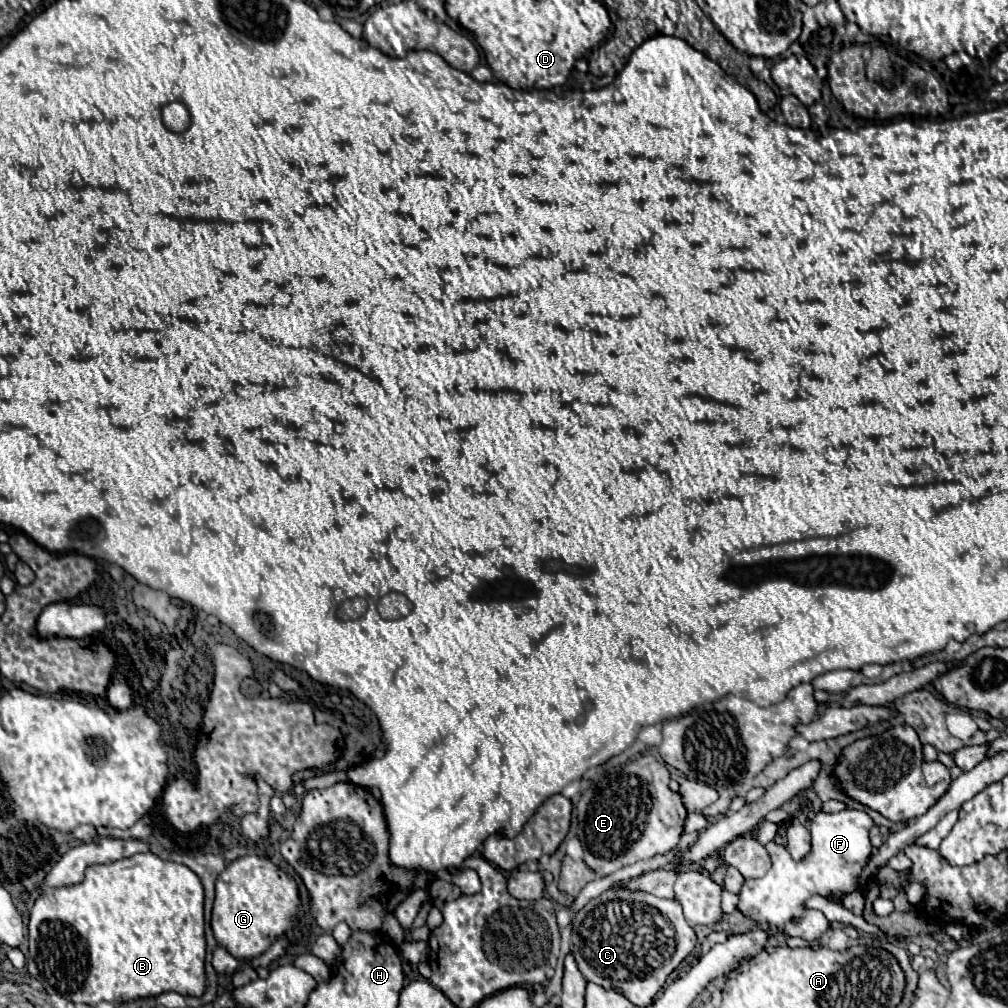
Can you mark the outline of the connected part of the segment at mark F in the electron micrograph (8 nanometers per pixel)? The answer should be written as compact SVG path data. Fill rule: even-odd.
M842 810L836 814L818 812L812 818L812 850L806 854L806 860L800 862L796 862L784 846L768 842L766 850L770 854L772 868L762 878L746 878L742 892L738 894L738 910L756 922L782 928L790 936L818 940L830 930L830 922L820 910L806 908L804 902L816 894L842 896L856 890L858 876L872 854L868 838L872 826L872 818L860 810Z

